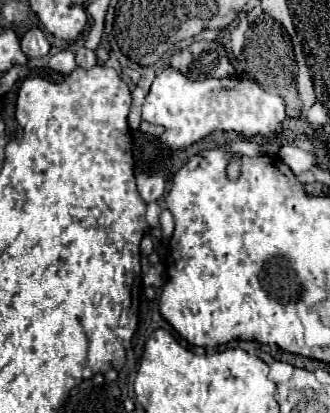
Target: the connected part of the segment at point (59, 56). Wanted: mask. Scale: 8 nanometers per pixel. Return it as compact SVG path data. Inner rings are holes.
M69 49L55 53L55 55L49 59L49 63L47 63L47 65L49 65L53 71L63 73L63 75L69 75L71 71L75 71L75 69L77 69L75 55L73 55L73 51L69 51Z

